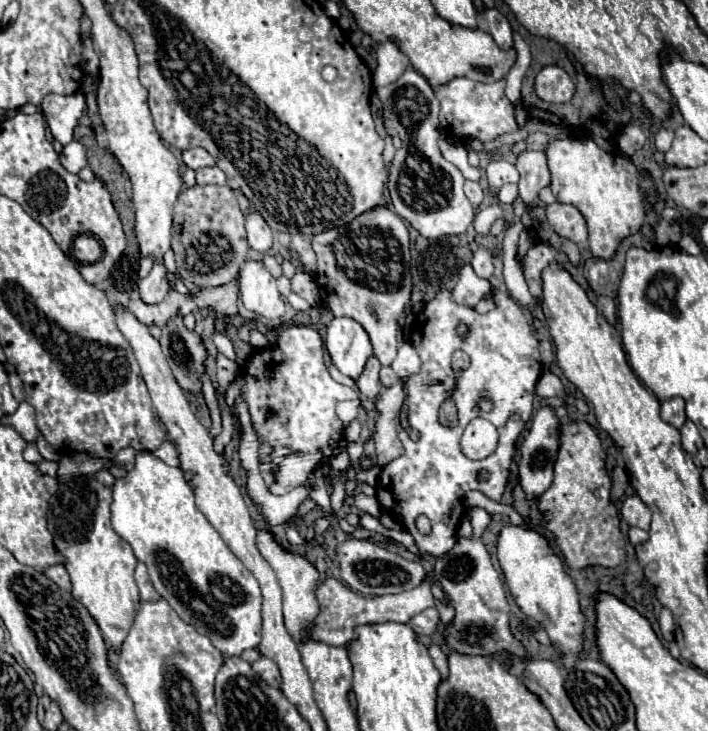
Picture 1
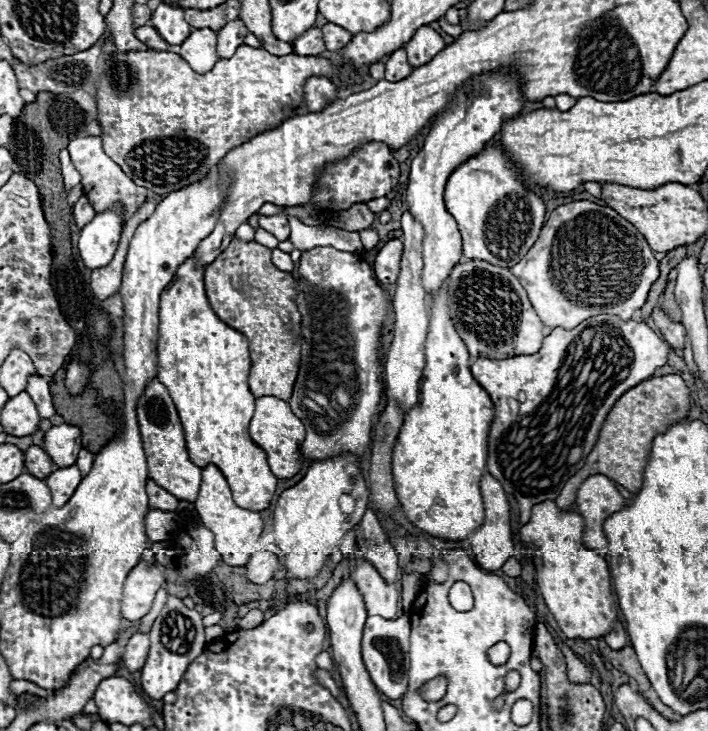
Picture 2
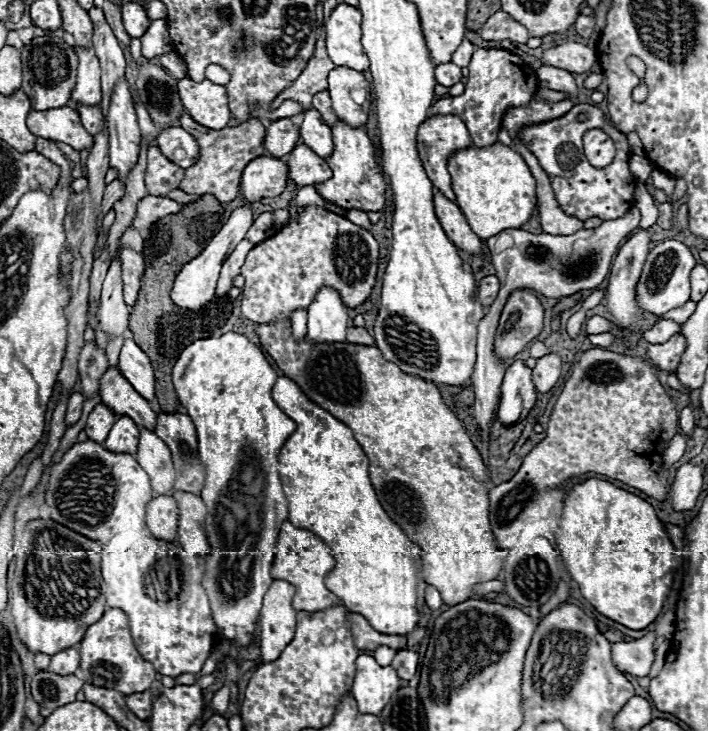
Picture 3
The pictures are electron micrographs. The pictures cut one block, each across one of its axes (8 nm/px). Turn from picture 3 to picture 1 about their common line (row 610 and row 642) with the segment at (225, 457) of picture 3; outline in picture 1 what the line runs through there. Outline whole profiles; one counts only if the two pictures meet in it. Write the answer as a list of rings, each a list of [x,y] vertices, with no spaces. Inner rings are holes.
[[[142,450],[136,456],[134,468],[126,478],[120,478],[112,486],[112,528],[114,532],[126,540],[134,556],[146,564],[148,576],[156,588],[156,592],[176,610],[176,614],[192,624],[200,634],[208,636],[212,644],[224,656],[240,656],[248,648],[258,648],[260,644],[260,604],[262,594],[258,580],[246,570],[246,566],[230,552],[220,534],[212,528],[206,516],[196,508],[194,494],[190,484],[186,482],[180,468],[172,468],[154,454]]]

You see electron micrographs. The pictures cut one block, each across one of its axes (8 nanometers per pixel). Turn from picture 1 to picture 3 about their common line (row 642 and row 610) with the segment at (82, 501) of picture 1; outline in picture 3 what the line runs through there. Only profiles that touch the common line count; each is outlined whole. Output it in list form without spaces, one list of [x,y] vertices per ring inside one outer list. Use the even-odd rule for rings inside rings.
[[[106,608],[104,616],[86,630],[82,642],[78,644],[78,650],[80,670],[84,674],[84,682],[88,684],[120,690],[122,694],[136,694],[148,690],[156,680],[158,672],[138,654],[128,630],[126,614],[120,608]]]

